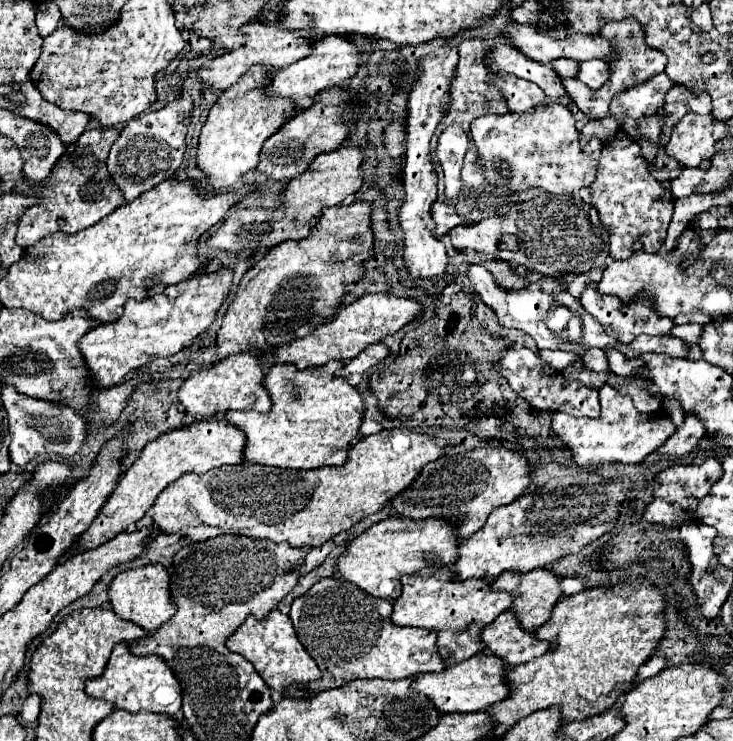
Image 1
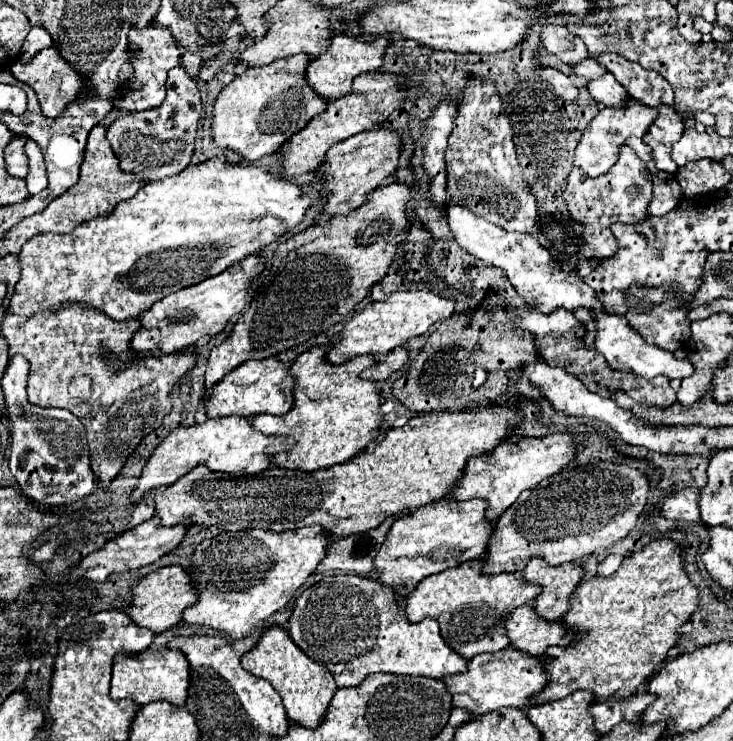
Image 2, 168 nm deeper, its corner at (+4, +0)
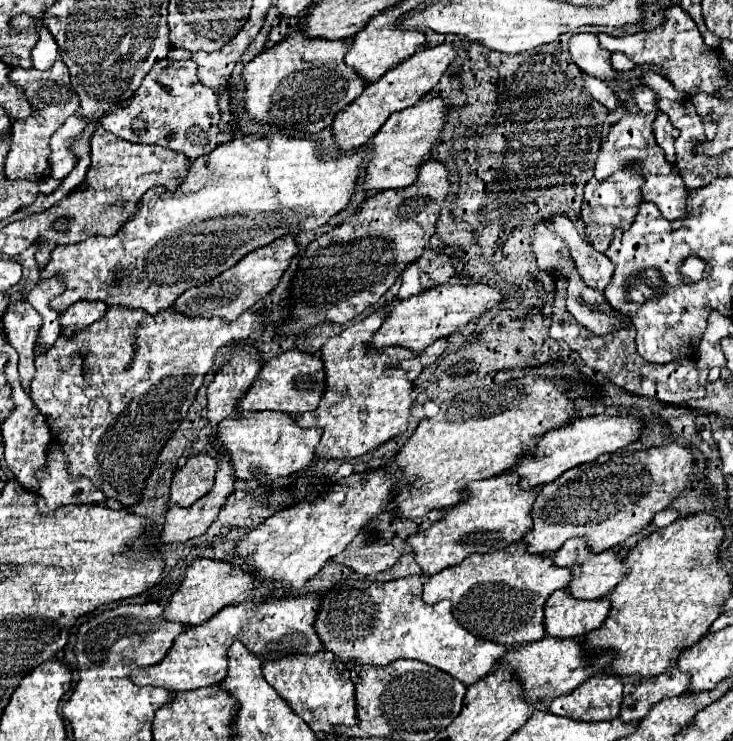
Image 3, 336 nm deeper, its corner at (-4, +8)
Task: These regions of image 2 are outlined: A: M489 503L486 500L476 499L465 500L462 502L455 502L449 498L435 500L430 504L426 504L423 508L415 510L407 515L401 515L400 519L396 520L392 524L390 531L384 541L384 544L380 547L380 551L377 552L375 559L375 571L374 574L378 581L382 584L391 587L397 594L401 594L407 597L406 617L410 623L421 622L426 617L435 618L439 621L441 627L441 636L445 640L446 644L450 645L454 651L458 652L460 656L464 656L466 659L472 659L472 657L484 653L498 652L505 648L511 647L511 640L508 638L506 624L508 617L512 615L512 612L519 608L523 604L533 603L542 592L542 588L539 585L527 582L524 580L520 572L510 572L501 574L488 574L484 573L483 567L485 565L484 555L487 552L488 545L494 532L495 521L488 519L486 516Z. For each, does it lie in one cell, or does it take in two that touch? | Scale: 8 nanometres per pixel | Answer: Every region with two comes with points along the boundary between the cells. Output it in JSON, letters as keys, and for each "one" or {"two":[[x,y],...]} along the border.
{"A":{"two":[[483,557],[464,561],[424,577],[406,596]]}}

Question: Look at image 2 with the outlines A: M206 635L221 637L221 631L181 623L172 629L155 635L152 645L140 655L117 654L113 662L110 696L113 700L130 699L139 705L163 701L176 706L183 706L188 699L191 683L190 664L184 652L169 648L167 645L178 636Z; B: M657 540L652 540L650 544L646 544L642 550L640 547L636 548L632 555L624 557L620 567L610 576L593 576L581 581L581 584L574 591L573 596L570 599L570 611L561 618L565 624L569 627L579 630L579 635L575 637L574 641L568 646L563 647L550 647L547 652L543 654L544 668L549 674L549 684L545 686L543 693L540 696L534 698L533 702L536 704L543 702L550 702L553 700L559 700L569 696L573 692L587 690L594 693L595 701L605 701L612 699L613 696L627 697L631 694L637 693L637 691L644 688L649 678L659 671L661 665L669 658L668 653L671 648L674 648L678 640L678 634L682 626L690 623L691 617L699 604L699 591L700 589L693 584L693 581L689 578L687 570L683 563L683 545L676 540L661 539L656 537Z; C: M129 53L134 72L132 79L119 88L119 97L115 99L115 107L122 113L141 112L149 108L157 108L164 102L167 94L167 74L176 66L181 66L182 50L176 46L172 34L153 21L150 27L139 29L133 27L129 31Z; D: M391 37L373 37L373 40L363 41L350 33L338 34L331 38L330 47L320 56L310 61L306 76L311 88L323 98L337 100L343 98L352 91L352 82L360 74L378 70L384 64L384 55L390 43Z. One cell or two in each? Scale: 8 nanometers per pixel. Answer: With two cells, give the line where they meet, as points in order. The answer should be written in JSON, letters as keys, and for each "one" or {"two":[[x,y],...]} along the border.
{"A":"one","B":"one","C":"one","D":"one"}

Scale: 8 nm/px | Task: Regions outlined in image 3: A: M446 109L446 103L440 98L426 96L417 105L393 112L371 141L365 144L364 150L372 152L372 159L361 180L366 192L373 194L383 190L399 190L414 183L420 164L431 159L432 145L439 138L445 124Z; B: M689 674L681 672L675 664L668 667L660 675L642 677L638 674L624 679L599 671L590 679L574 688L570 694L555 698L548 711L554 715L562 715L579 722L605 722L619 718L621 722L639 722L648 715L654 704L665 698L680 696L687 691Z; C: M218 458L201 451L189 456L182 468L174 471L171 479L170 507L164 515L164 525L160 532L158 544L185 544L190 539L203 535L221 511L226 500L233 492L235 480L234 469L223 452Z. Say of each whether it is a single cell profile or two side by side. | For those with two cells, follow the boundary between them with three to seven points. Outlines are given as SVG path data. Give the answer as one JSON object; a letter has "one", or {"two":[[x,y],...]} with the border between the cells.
{"A":"one","B":{"two":[[623,679],[622,698],[617,717]]},"C":{"two":[[218,458],[214,483],[203,496],[187,507],[170,505]]}}

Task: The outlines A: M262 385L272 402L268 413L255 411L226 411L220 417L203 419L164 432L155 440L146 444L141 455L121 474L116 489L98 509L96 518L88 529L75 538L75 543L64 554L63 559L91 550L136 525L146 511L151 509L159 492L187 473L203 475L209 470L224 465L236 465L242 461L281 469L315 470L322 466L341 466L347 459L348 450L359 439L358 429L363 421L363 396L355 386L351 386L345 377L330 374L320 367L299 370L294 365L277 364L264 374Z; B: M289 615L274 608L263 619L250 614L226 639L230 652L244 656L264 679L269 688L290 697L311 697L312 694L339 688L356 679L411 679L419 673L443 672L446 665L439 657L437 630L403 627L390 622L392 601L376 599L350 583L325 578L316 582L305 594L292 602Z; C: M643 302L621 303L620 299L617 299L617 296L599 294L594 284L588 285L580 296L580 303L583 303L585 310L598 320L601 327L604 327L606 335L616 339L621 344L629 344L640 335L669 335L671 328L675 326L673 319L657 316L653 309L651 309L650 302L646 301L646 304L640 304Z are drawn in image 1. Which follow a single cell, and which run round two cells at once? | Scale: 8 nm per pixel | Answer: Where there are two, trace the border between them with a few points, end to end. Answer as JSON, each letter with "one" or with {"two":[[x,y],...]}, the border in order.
{"A":{"two":[[219,418],[237,427],[243,433],[243,460]]},"B":{"two":[[289,615],[295,636],[320,670],[321,675],[318,678],[296,685],[312,693]]},"C":"one"}

